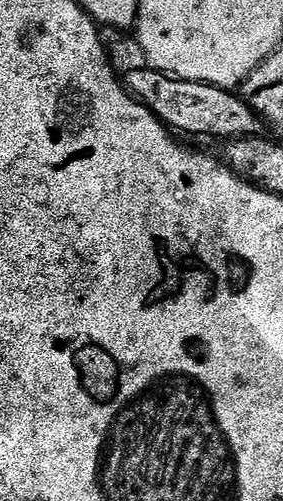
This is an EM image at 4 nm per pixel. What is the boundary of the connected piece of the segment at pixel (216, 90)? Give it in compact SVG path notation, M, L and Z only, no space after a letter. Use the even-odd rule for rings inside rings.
M136 68L126 71L125 85L136 100L150 108L160 122L172 132L208 134L218 140L250 138L260 133L261 119L238 93L200 82L190 82L162 74L160 70Z

